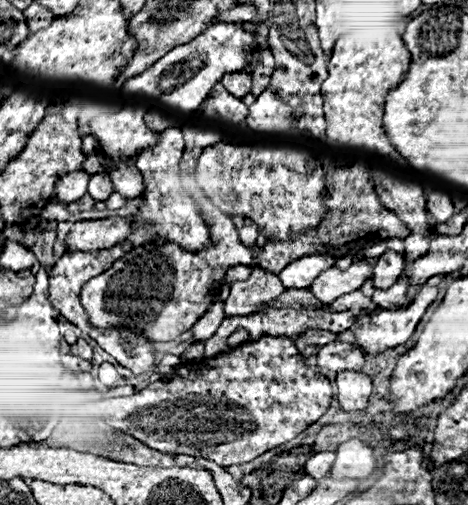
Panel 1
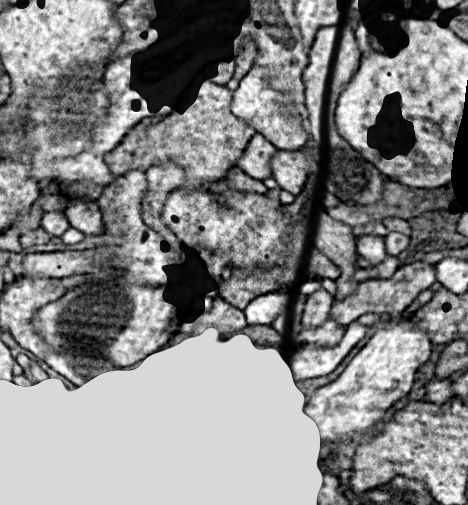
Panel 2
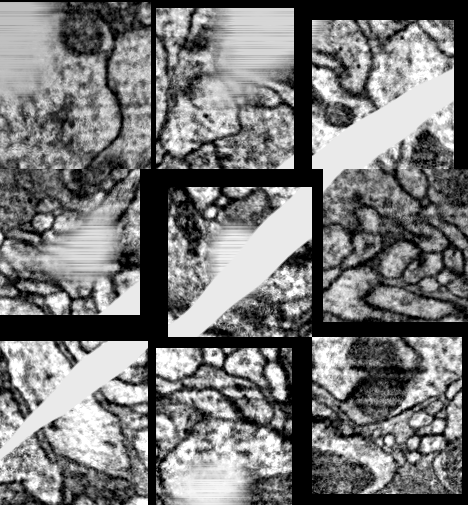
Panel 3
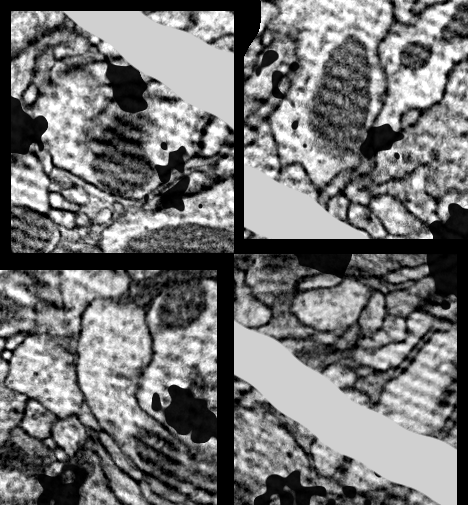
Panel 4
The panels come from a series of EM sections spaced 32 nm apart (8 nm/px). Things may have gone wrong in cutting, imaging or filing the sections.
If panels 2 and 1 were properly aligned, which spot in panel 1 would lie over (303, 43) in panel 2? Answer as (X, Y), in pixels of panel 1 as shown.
(322, 57)

